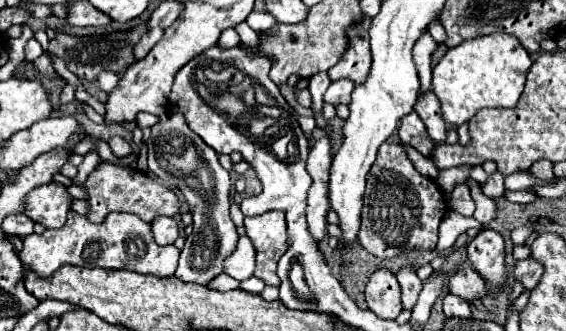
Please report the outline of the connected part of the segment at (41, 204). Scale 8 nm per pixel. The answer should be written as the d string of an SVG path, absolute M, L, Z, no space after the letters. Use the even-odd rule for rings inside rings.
M51 181L29 192L23 214L45 228L61 228L67 220L71 204L73 198L69 196L67 188L61 183Z

